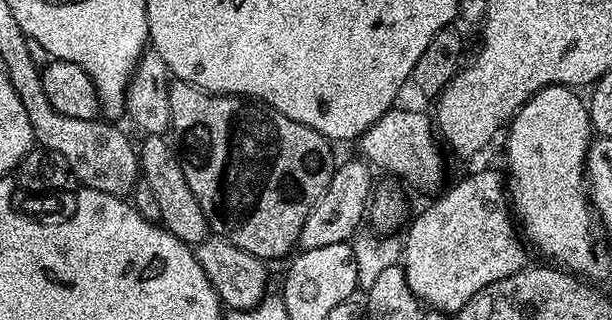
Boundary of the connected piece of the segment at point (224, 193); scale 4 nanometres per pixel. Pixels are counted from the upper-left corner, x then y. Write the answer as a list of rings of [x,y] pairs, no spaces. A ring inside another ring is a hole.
[[[179,80],[173,81],[170,88],[170,124],[168,129],[174,139],[174,149],[176,157],[182,164],[182,172],[186,172],[186,184],[190,184],[190,192],[194,192],[194,200],[198,200],[198,204],[202,204],[202,212],[206,212],[206,220],[213,235],[230,240],[230,244],[251,254],[257,254],[259,258],[265,260],[280,258],[283,254],[288,253],[291,255],[297,249],[302,224],[306,224],[306,216],[310,216],[310,208],[314,208],[318,196],[322,196],[322,192],[326,192],[326,184],[330,184],[332,173],[335,172],[338,165],[338,158],[332,155],[333,143],[329,139],[314,132],[314,128],[310,128],[306,124],[298,124],[298,120],[290,120],[290,116],[282,116],[282,112],[255,100],[230,94],[210,94],[206,90],[199,90],[197,86],[192,86],[189,82]]]

